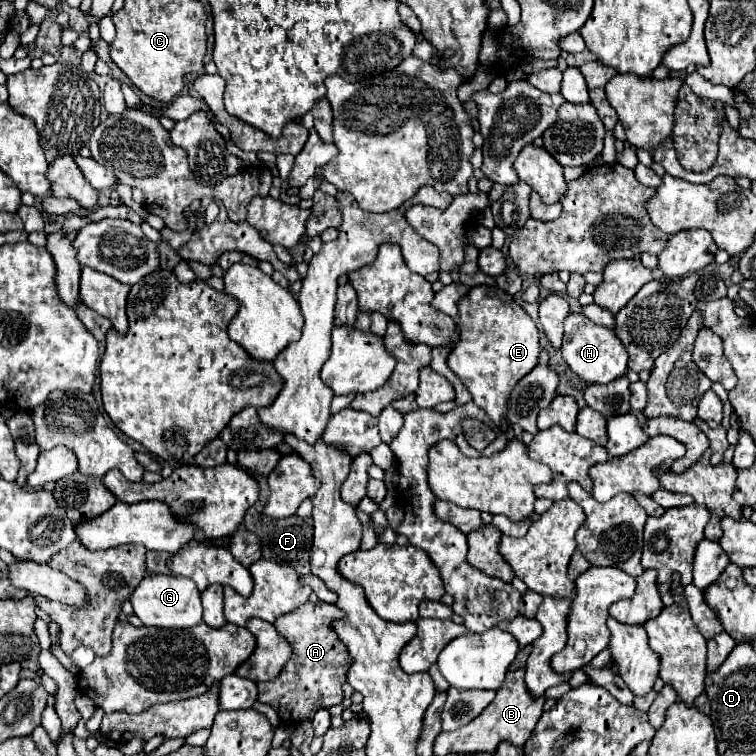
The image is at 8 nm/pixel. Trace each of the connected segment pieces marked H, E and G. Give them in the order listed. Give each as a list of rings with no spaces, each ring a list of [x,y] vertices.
[[[571,312],[569,318],[565,320],[561,354],[567,366],[587,384],[607,384],[621,378],[627,372],[627,354],[625,348],[621,346],[621,340],[615,336],[615,332],[597,326],[595,322],[589,322],[589,318],[585,318],[583,314]]]
[[[475,286],[469,294],[459,302],[459,334],[461,340],[451,350],[447,364],[459,376],[459,380],[467,386],[473,396],[473,402],[487,412],[495,426],[501,426],[501,420],[507,418],[507,402],[513,386],[527,376],[539,364],[539,332],[529,314],[515,304],[515,300],[497,286]]]
[[[151,574],[141,580],[129,598],[134,614],[145,626],[157,628],[193,628],[201,622],[201,600],[197,586],[185,576]]]

